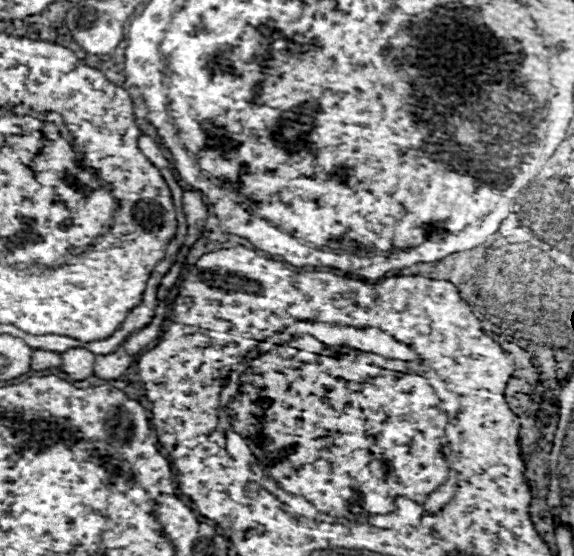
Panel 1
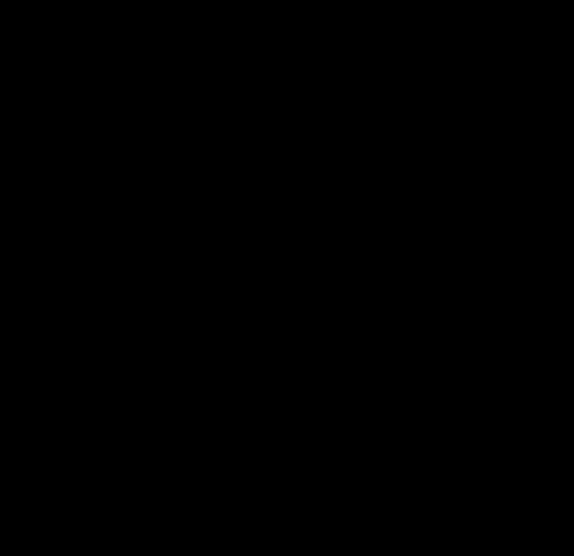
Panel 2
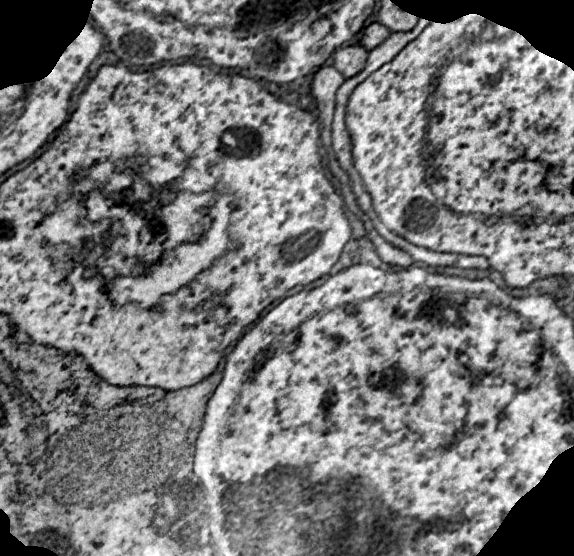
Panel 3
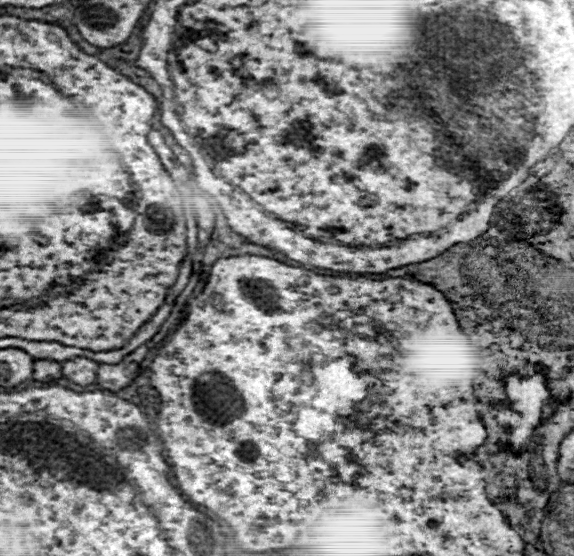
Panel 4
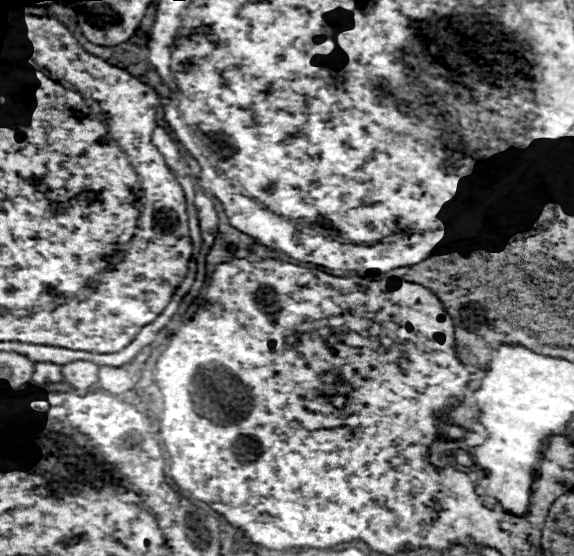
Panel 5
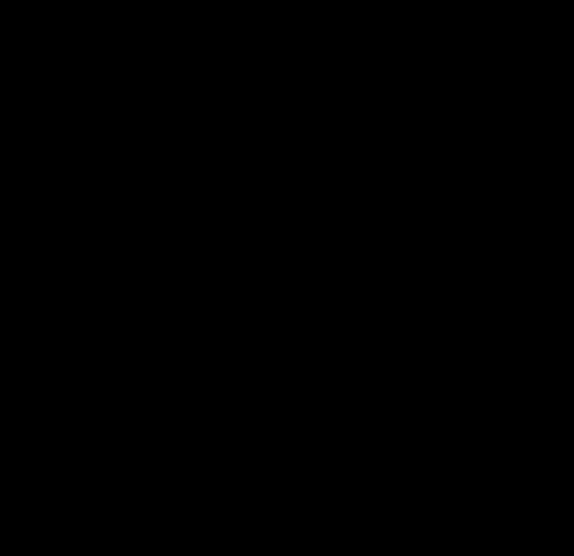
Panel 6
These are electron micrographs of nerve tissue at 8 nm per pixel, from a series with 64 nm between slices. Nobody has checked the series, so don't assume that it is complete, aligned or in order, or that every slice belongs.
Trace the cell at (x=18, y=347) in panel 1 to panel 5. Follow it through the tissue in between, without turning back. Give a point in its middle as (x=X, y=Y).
(x=0, y=370)

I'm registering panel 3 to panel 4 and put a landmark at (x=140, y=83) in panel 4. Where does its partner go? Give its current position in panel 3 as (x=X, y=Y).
(x=531, y=290)

